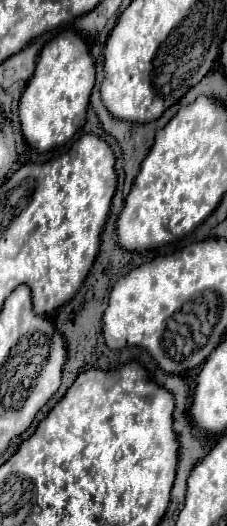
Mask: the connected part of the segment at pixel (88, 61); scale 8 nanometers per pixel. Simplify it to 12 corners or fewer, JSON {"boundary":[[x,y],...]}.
{"boundary":[[74,30],[50,40],[20,98],[38,152],[86,122],[94,58]]}

